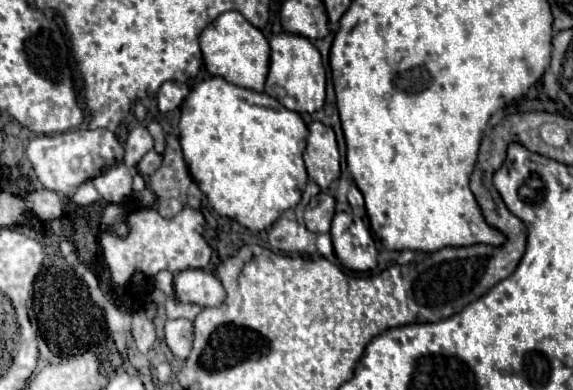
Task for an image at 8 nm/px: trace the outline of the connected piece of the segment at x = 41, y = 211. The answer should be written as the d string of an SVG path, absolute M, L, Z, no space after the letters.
M36 190L24 198L26 208L42 222L50 222L62 216L62 198L52 190Z

